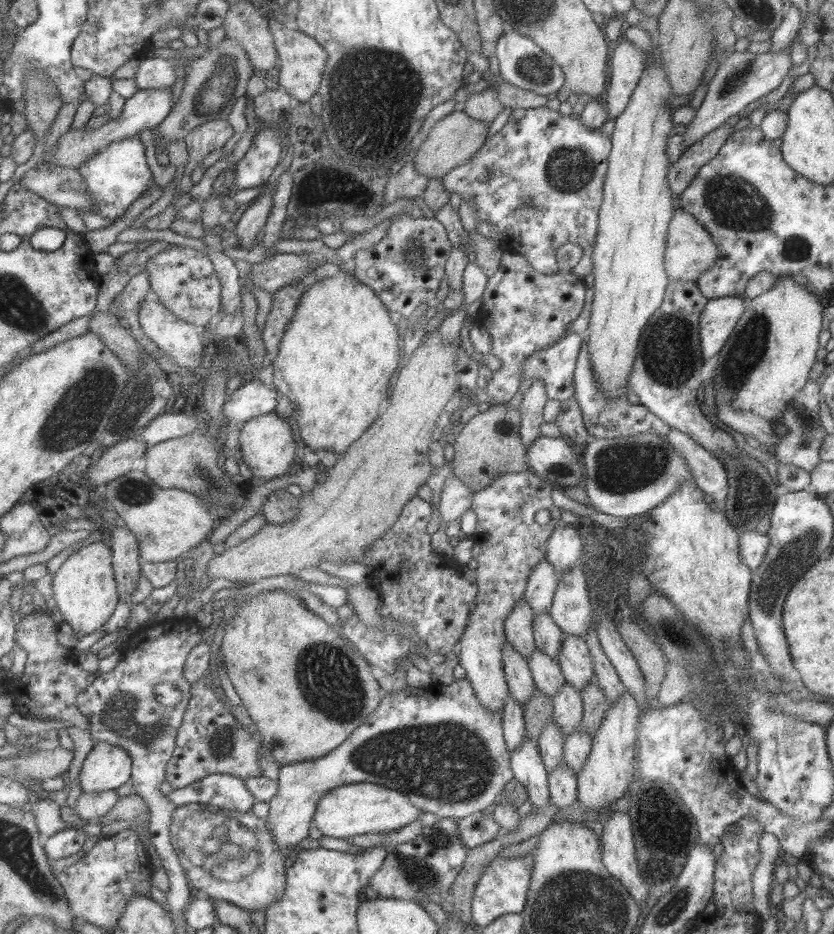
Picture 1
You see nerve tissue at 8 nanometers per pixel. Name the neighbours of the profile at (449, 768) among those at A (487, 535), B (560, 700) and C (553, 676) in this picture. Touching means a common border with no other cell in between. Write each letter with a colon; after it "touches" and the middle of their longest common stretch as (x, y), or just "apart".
A: touches (478, 698)
B: apart
C: apart

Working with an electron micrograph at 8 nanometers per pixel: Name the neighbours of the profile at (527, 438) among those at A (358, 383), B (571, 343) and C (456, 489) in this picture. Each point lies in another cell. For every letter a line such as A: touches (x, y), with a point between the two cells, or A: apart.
A: apart
B: touches (540, 383)
C: apart

